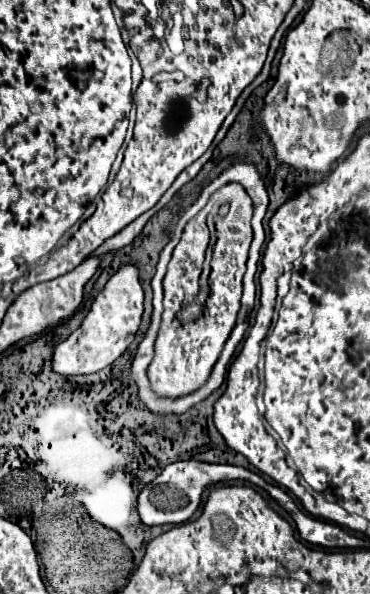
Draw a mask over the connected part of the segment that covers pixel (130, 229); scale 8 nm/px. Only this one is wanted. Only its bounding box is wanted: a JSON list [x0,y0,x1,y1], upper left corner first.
[96,207,158,255]

